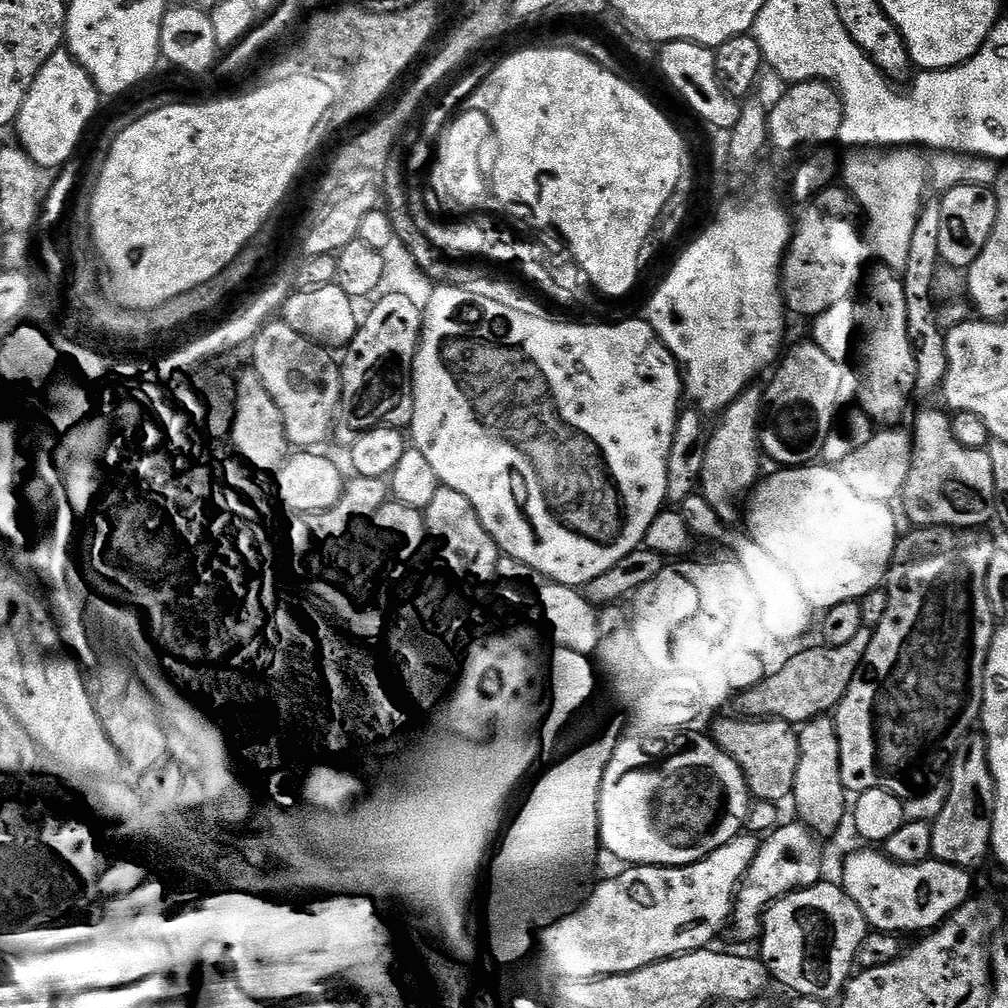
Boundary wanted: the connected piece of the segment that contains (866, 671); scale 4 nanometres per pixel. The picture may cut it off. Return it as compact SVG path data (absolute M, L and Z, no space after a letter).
M912 530L909 536L901 535L896 541L896 549L892 555L892 565L888 568L886 591L888 601L882 614L882 626L878 626L878 634L874 634L864 644L862 666L858 666L858 675L850 686L850 694L846 694L846 702L842 702L838 719L840 722L840 738L842 740L842 758L844 759L844 779L848 782L849 793L857 797L884 796L900 805L901 809L929 800L937 792L947 789L956 778L956 771L965 759L968 746L977 741L980 731L980 695L984 685L986 666L990 662L990 654L994 647L993 629L990 627L988 615L984 607L986 598L986 574L990 570L990 558L994 545L986 537L972 530Z

